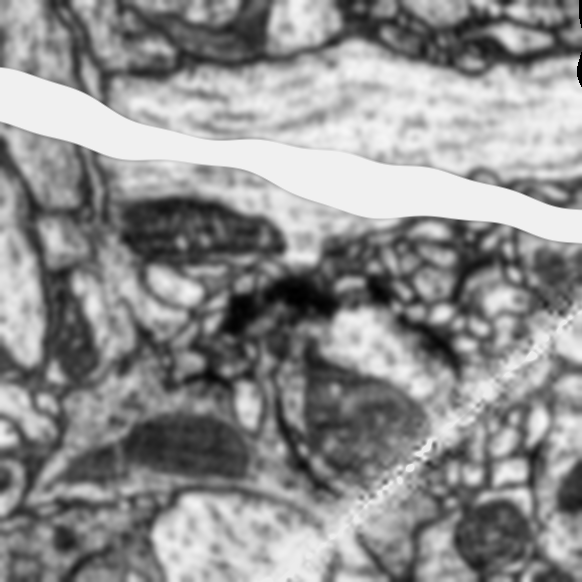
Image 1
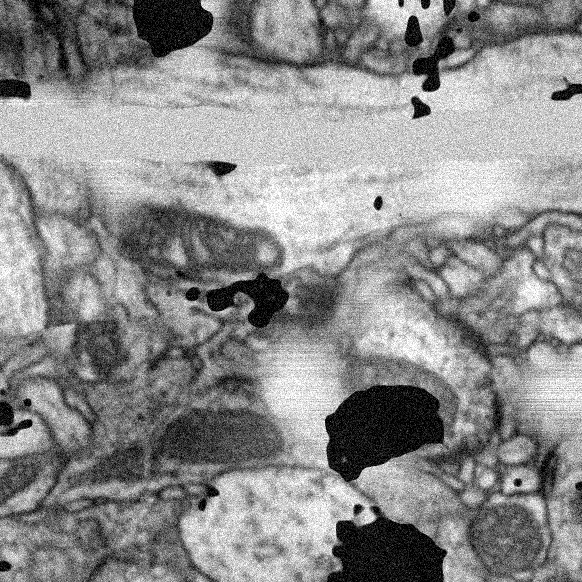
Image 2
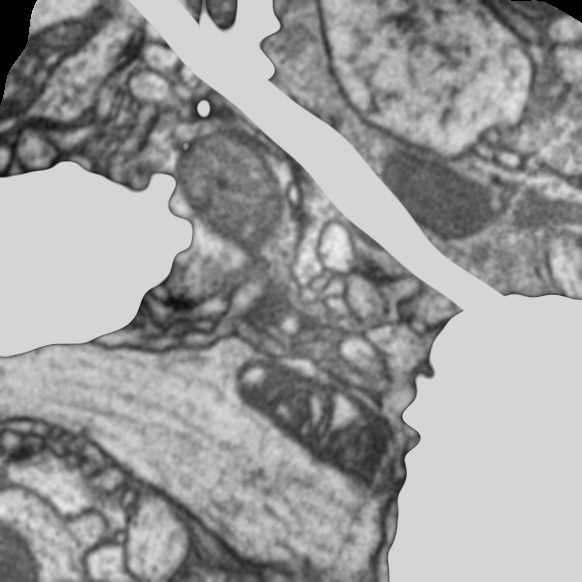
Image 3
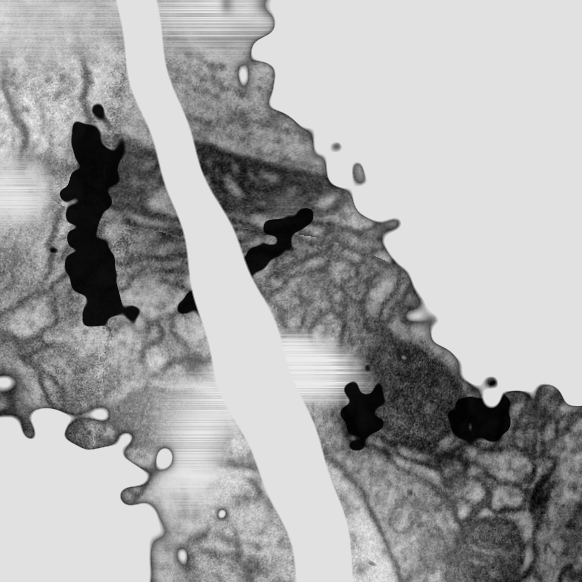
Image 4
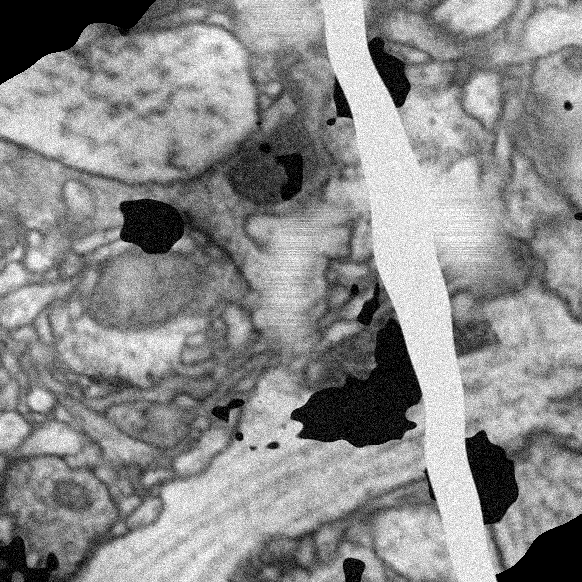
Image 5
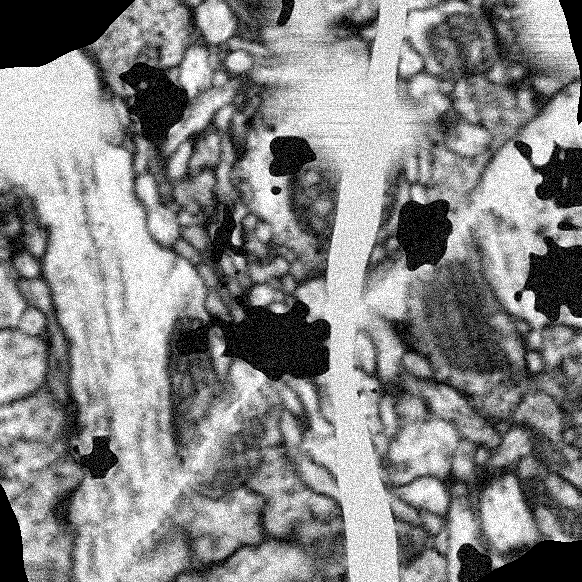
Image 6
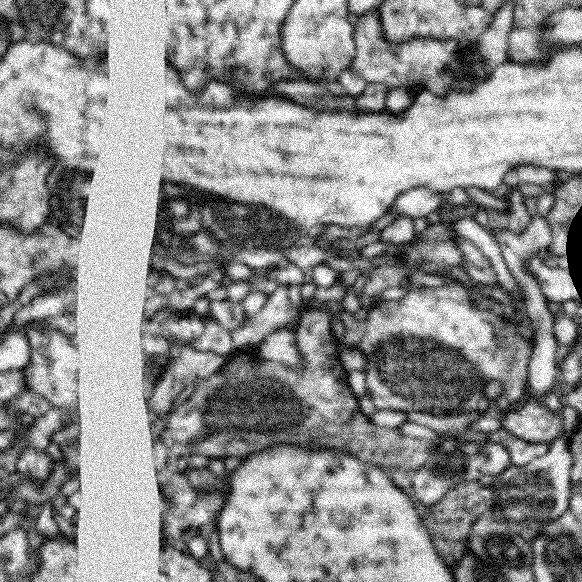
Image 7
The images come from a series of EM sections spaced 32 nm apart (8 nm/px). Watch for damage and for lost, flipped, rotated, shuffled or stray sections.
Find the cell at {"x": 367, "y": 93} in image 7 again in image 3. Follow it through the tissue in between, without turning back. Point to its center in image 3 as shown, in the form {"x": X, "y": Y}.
{"x": 107, "y": 481}

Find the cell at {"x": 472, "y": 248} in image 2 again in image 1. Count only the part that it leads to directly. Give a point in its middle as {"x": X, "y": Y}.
{"x": 436, "y": 253}

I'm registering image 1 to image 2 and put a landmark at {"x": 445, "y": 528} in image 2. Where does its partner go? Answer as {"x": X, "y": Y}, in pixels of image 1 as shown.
{"x": 430, "y": 541}

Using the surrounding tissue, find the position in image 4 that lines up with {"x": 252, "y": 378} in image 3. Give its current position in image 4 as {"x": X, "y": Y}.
{"x": 325, "y": 197}

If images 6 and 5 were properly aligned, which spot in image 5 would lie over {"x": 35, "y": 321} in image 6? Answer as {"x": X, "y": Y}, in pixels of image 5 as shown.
{"x": 359, "y": 529}

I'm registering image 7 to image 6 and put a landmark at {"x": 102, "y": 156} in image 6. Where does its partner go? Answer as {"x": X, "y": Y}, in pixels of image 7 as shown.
{"x": 495, "y": 161}

